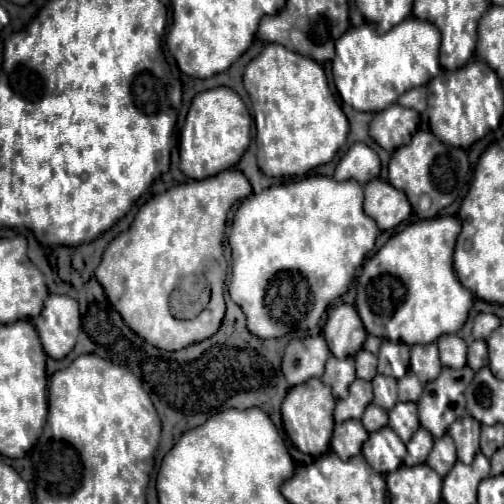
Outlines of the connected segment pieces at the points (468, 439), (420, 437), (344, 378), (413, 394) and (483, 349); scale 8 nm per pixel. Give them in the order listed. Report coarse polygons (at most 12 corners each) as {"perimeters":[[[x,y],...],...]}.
{"perimeters":[[[457,420],[449,434],[457,444],[457,458],[471,464],[479,450],[481,424]],[[425,428],[407,444],[405,464],[423,464],[433,448],[433,436]],[[329,356],[321,380],[345,398],[355,380],[353,358]],[[409,370],[399,380],[399,400],[417,402],[423,384]],[[473,340],[467,352],[467,364],[479,370],[487,364],[487,344]]]}

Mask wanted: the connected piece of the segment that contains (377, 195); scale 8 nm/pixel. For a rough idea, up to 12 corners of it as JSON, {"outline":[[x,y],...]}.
{"outline":[[377,178],[365,184],[365,214],[391,230],[411,214],[405,192]]}

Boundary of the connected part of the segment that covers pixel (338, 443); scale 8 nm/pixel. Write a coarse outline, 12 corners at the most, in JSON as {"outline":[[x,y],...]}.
{"outline":[[359,420],[337,424],[331,450],[349,460],[369,438]]}

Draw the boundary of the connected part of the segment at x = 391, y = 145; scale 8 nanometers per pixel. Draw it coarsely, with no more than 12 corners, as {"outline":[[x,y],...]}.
{"outline":[[393,104],[375,114],[369,134],[393,152],[409,144],[417,110]]}

